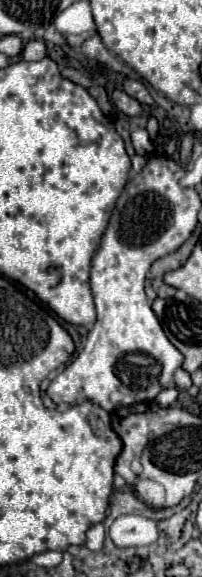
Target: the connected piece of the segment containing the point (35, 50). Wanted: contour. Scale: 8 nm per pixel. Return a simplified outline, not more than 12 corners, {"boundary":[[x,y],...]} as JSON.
{"boundary":[[32,40],[22,50],[24,60],[42,60],[46,44]]}

